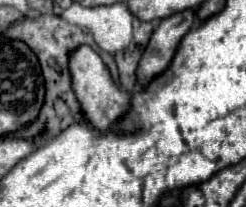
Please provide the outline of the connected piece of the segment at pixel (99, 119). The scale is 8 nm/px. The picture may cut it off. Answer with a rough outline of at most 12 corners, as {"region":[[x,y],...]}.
{"region":[[91,46],[69,52],[73,92],[87,120],[109,128],[129,108]]}

